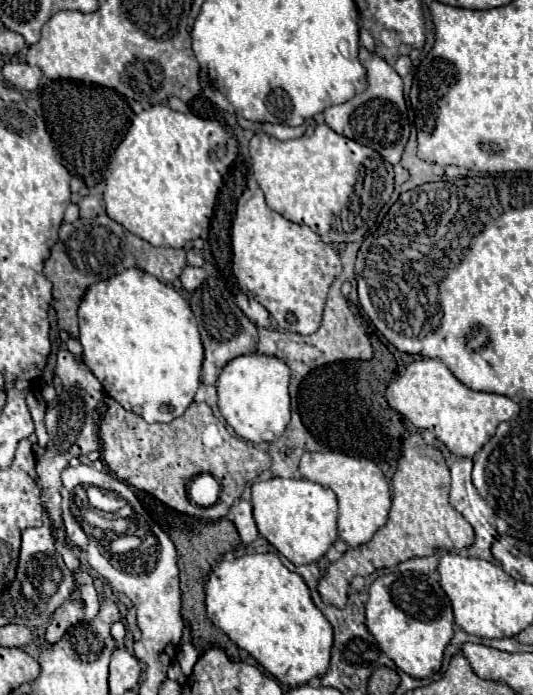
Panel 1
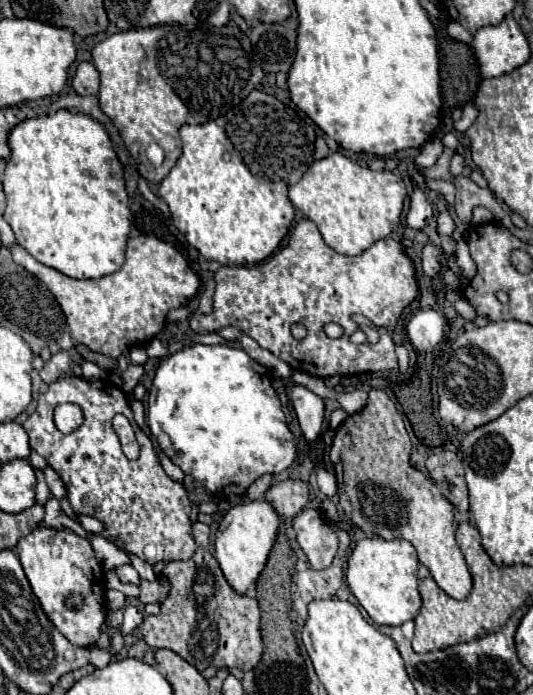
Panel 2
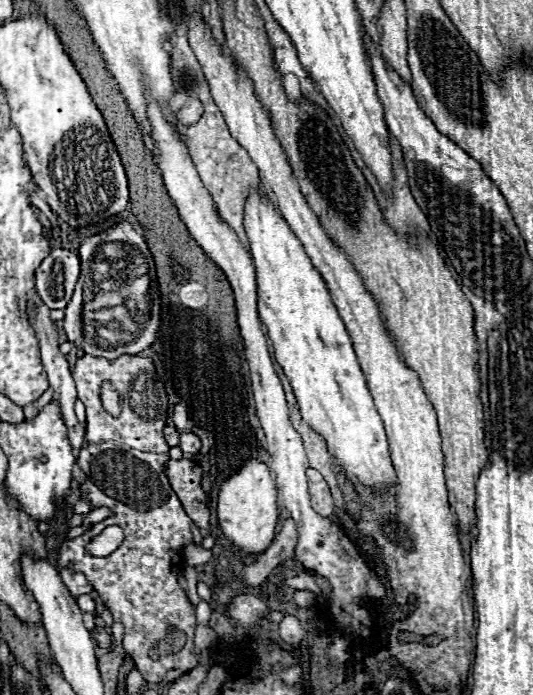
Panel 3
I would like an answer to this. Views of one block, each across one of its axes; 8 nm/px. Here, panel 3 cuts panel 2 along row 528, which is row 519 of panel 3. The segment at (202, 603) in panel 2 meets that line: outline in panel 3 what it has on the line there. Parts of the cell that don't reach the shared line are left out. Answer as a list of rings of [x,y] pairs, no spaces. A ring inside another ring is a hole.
[[[170,460],[166,464],[166,476],[172,484],[172,490],[178,494],[186,514],[200,528],[202,536],[208,536],[210,530],[210,508],[208,496],[202,490],[202,468],[194,460]]]

